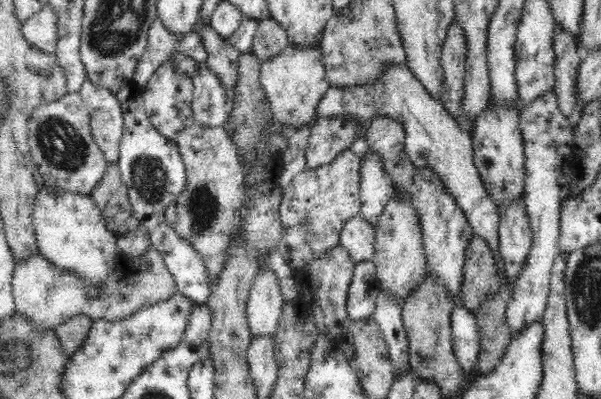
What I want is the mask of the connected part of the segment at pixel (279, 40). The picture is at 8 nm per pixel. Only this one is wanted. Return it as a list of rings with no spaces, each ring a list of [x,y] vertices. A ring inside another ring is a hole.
[[[269,17],[259,21],[251,50],[261,62],[282,52],[288,45],[287,32],[275,19]]]

